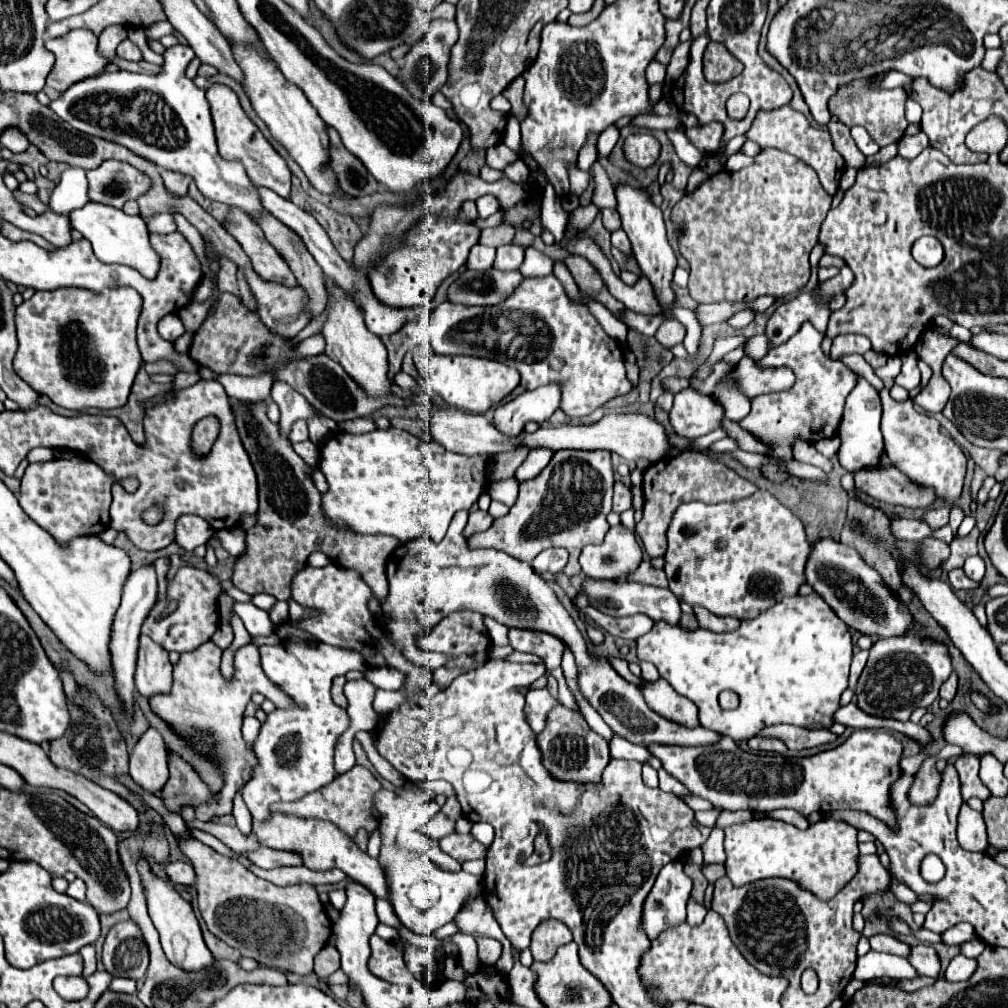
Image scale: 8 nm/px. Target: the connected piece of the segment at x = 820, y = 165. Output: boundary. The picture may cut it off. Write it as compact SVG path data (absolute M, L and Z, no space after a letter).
M782 106L782 108L772 110L772 112L760 112L746 136L750 140L754 140L756 144L760 144L762 148L776 148L776 150L784 150L792 156L798 156L802 162L806 162L808 166L812 166L818 172L818 178L820 178L824 190L830 196L836 194L840 176L844 172L844 158L834 150L828 130L814 128L802 112L794 110L792 106Z

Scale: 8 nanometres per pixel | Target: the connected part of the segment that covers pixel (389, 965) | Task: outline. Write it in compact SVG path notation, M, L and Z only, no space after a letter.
M380 936L370 938L372 956L368 960L368 970L388 982L402 982L404 972L404 952L400 944L386 942Z

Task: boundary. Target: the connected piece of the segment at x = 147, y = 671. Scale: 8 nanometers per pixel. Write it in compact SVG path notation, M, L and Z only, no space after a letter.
M144 634L140 636L134 680L138 692L146 698L166 694L172 688L172 664L168 660L168 652Z

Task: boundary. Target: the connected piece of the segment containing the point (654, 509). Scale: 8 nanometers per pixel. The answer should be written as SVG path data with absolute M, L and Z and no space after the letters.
M682 452L676 458L662 458L656 464L652 464L644 472L644 516L636 524L636 532L640 534L646 552L656 558L664 556L666 550L666 530L668 522L672 520L672 514L676 512L676 506L684 502L706 502L706 504L718 504L718 502L734 502L740 498L748 498L756 492L756 486L744 478L740 478L732 468L728 468L722 462L712 462L702 452Z

